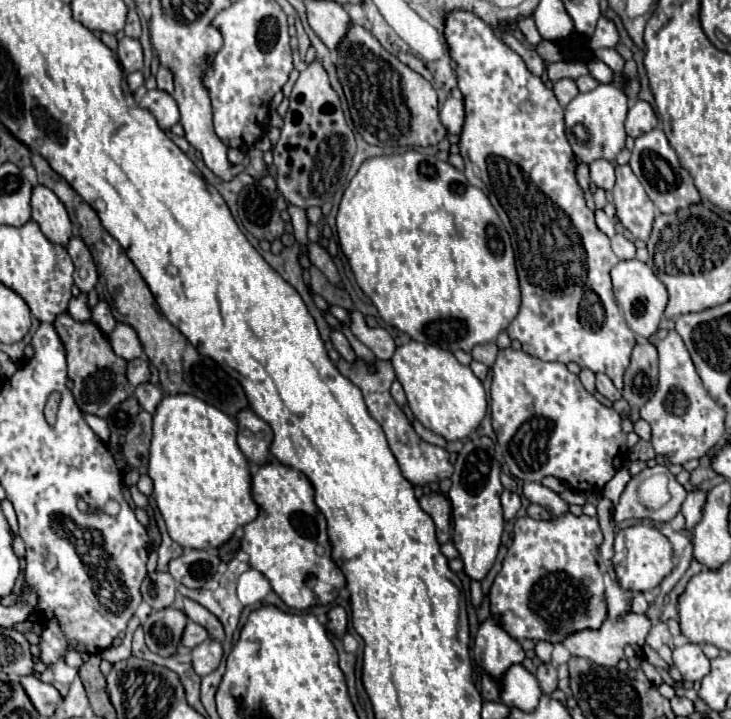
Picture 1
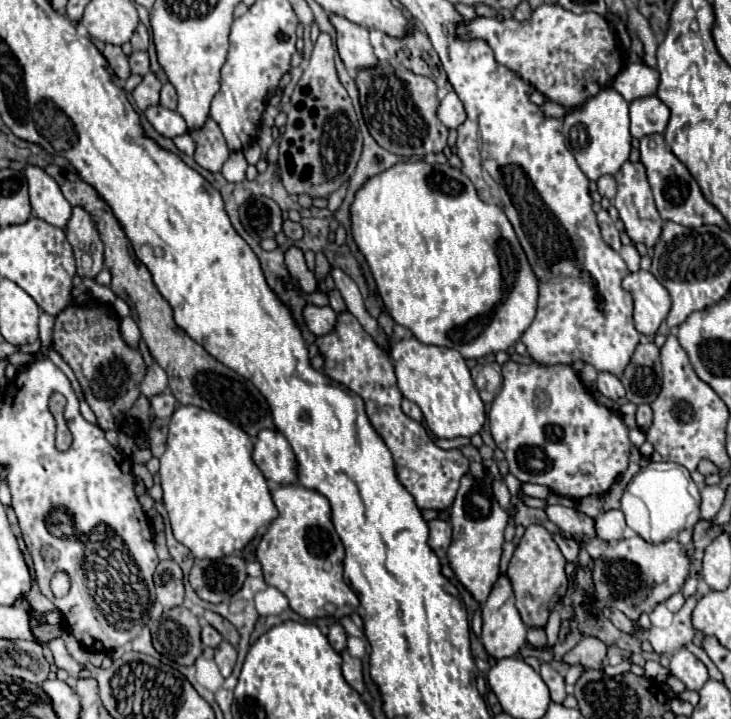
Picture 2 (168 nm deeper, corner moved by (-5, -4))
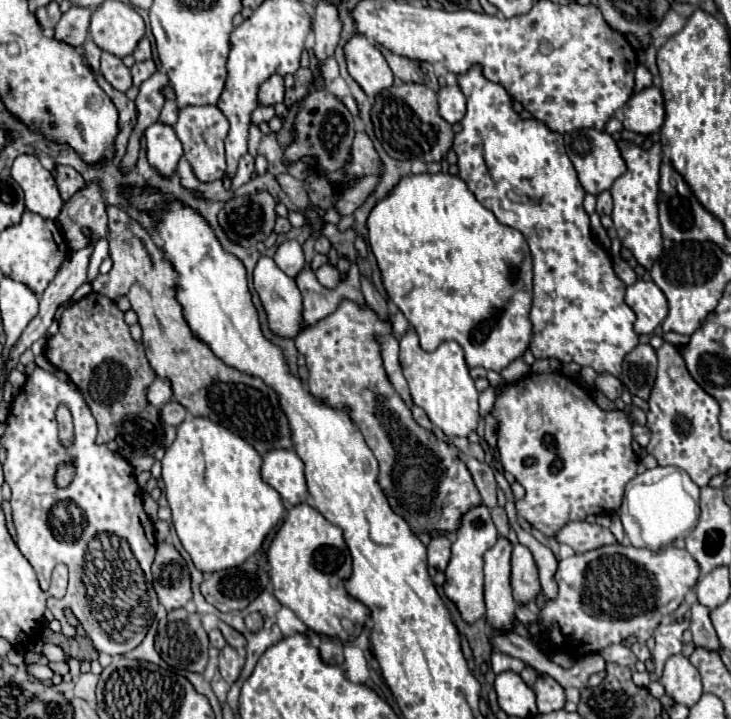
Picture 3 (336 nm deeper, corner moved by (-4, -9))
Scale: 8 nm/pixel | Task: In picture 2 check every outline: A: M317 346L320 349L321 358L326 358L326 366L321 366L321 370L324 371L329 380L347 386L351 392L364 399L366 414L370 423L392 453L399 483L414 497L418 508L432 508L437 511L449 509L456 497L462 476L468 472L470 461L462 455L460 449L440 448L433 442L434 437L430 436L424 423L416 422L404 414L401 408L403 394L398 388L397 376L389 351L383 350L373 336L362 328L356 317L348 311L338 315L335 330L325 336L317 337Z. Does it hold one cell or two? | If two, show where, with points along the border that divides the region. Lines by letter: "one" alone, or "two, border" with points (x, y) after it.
A: one

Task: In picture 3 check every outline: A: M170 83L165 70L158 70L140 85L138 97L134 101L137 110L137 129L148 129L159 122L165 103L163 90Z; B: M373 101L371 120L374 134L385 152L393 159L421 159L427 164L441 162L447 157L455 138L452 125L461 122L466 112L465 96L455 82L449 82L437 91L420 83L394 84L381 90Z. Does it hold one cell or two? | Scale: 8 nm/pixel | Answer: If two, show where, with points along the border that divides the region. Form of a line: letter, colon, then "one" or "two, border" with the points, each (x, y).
A: one
B: two, border (436, 91), (437, 112), (451, 125)

